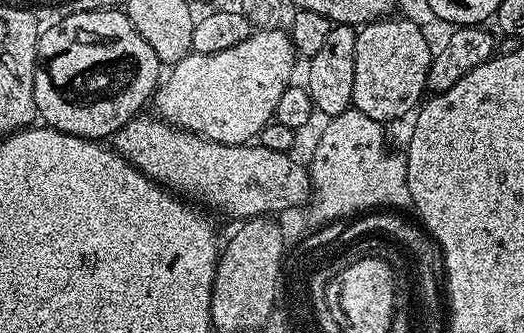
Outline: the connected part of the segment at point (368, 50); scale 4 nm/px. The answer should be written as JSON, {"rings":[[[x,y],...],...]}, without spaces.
{"rings":[[[396,17],[380,18],[369,26],[359,27],[356,30],[356,43],[354,44],[354,96],[352,97],[352,106],[358,112],[370,116],[370,120],[378,120],[385,124],[391,124],[395,118],[404,118],[408,113],[409,117],[421,105],[428,90],[428,73],[434,53],[434,46],[428,43],[428,38],[420,31],[418,23],[411,22],[408,18]]]}

